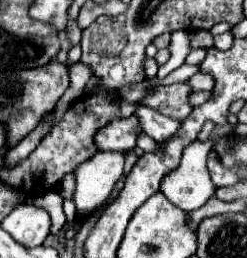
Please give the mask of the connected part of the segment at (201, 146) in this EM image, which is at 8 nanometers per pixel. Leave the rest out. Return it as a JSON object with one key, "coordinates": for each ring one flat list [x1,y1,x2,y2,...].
{"coordinates":[[218,139,193,141,183,149,181,165,171,171,163,183,161,193,179,209,195,211,203,207,215,193,215,185,207,171,207,153]]}

